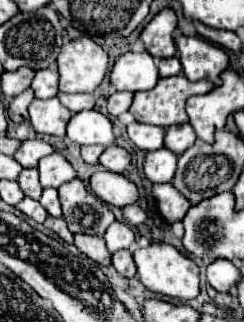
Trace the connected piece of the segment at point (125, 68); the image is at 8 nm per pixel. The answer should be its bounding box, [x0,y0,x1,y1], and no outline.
[109,51,159,91]

